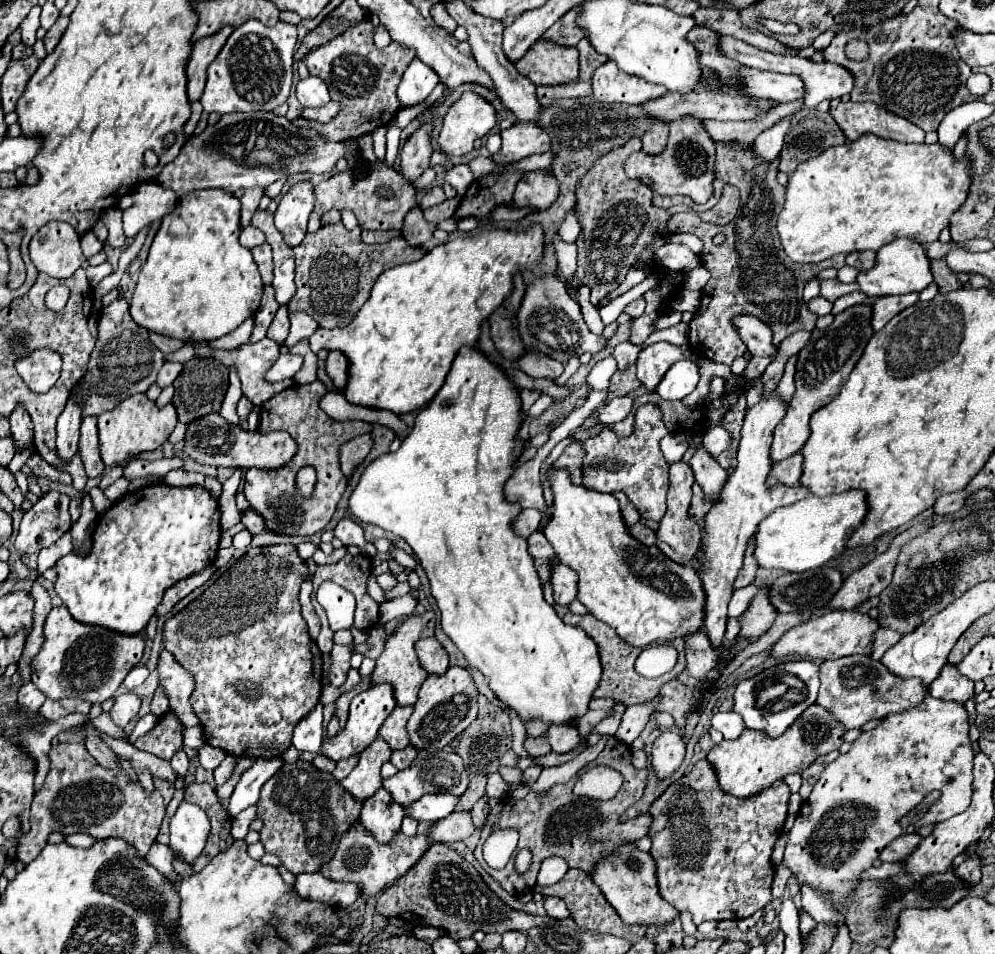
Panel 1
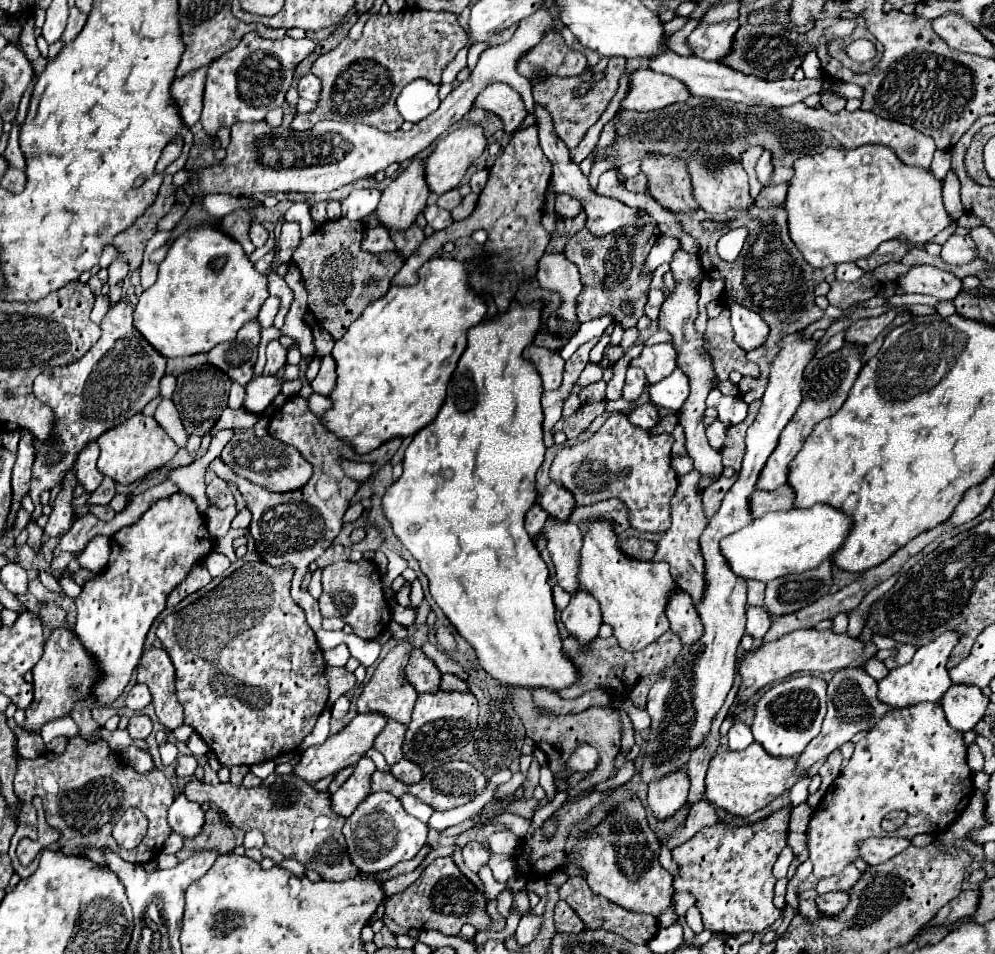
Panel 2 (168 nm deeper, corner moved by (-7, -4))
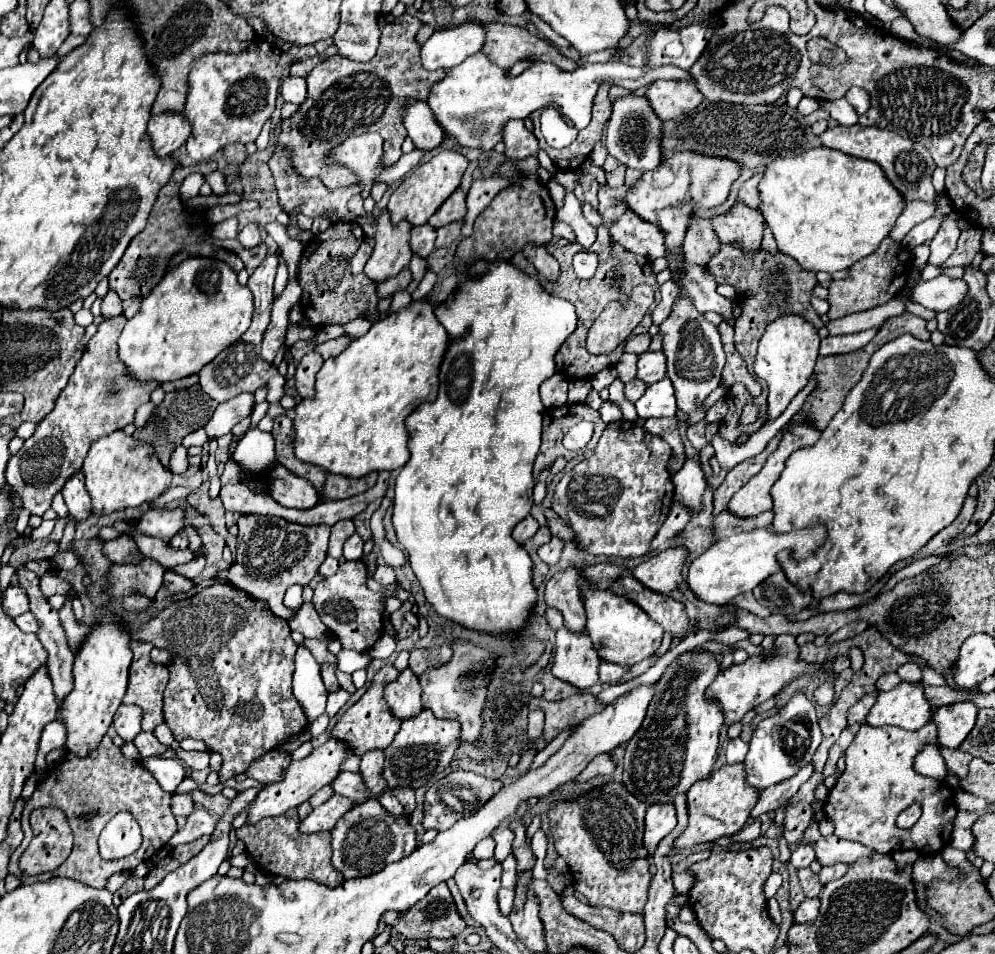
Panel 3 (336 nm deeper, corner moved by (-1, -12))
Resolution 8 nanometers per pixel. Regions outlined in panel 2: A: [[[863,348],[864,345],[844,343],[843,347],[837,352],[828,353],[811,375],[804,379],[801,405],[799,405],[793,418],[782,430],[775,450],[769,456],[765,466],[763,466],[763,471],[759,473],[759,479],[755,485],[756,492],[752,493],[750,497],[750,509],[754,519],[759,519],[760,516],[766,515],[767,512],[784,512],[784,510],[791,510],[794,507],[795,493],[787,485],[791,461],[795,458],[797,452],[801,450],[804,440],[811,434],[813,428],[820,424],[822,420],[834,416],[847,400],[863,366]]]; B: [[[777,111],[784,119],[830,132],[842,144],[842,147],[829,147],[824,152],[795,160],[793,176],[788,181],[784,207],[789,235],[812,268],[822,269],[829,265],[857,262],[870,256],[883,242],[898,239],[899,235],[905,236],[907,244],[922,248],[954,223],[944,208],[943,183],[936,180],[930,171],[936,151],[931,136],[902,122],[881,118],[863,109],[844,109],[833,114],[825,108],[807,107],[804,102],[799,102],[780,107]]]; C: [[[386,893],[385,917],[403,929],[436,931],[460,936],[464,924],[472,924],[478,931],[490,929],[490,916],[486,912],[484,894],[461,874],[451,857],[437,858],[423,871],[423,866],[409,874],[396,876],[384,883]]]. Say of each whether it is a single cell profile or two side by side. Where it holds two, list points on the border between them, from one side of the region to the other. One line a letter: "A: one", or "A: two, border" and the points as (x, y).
A: two, border (786, 483), (783, 482), (771, 491), (756, 491)
B: two, border (842, 147), (853, 148), (865, 144), (885, 145), (904, 163), (929, 170)
C: two, border (423, 871), (406, 888), (386, 897)

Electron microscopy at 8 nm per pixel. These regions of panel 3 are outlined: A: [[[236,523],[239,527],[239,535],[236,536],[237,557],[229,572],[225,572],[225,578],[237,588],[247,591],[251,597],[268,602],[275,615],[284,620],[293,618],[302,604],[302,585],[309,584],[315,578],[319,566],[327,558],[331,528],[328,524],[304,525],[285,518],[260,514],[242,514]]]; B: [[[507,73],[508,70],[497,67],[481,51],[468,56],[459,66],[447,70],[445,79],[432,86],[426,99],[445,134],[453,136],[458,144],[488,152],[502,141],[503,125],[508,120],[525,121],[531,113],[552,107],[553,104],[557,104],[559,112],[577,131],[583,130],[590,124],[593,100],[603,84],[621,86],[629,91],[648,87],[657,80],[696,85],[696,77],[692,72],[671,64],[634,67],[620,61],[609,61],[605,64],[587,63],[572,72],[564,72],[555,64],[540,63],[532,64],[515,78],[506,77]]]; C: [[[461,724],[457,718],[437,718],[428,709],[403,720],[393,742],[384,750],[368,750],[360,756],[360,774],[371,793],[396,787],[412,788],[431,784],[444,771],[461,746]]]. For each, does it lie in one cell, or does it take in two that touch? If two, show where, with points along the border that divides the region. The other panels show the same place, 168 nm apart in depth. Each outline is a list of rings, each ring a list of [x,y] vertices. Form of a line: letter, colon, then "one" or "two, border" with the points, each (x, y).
A: two, border (301, 585), (291, 585), (283, 597), (283, 602), (295, 611)
B: one
C: two, border (385, 751), (382, 775), (386, 780), (388, 788)

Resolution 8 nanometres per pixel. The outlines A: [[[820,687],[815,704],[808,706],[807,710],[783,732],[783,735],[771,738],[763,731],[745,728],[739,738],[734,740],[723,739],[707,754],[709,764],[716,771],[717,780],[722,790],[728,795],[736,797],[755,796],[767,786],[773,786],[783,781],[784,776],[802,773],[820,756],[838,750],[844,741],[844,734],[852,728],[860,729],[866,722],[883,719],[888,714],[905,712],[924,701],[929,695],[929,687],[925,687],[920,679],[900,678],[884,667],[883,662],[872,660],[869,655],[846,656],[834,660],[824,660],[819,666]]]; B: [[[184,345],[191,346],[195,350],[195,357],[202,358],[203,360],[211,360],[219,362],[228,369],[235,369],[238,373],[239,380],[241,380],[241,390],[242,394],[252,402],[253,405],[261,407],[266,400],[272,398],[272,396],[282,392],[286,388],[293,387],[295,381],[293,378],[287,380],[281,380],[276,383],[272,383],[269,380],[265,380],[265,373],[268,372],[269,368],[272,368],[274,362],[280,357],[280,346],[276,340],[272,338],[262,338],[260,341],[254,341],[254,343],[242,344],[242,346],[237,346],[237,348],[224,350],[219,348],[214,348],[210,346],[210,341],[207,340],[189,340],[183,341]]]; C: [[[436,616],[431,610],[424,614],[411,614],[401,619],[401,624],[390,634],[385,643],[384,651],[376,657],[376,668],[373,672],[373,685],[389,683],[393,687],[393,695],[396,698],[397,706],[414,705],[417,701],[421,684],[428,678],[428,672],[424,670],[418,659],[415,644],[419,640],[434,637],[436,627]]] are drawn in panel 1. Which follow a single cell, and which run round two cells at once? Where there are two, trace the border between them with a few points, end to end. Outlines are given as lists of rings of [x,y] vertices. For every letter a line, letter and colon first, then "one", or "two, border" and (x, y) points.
A: two, border (816, 703), (828, 710), (844, 726), (846, 731)
B: one
C: one

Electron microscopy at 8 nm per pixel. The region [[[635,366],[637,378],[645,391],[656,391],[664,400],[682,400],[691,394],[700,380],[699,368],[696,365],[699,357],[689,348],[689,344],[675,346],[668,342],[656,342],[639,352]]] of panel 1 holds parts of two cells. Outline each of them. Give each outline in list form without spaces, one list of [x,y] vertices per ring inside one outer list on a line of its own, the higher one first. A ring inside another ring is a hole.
[[[656,342],[646,346],[639,352],[635,366],[637,367],[637,378],[645,391],[656,391],[664,374],[668,372],[676,362],[697,362],[699,357],[689,348],[689,344],[675,346],[668,342]]]
[[[676,362],[668,372],[664,374],[656,392],[664,400],[682,400],[691,394],[700,380],[699,368],[695,362]]]

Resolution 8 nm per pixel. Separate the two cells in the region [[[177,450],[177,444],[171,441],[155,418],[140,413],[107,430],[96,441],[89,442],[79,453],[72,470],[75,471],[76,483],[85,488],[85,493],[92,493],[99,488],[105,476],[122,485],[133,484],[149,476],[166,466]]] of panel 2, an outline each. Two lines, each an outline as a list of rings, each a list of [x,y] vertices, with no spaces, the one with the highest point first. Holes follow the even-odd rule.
[[[143,413],[135,414],[124,424],[118,424],[107,430],[96,441],[100,448],[96,464],[97,469],[103,474],[103,477],[107,476],[115,483],[122,485],[133,484],[137,480],[160,470],[179,450],[177,444],[171,441],[171,437],[167,436],[155,418],[143,415]]]
[[[97,441],[89,442],[74,462],[72,470],[75,471],[76,483],[85,488],[85,493],[94,492],[103,480],[103,474],[99,472],[96,466],[99,454],[100,448]]]

